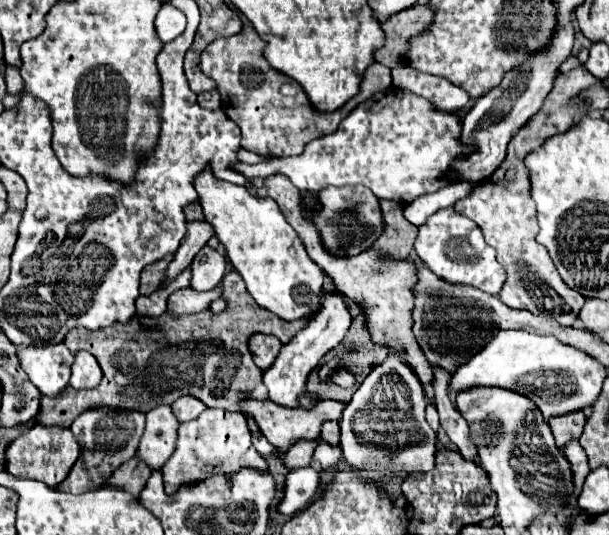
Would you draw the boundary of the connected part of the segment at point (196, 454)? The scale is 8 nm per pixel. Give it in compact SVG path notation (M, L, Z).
M208 408L196 420L184 422L180 426L176 452L162 466L164 490L168 494L172 494L172 490L178 490L178 486L182 486L186 482L202 480L202 478L208 478L210 474L234 474L242 466L260 468L260 470L268 468L266 460L254 450L254 446L250 442L248 418L242 412Z

